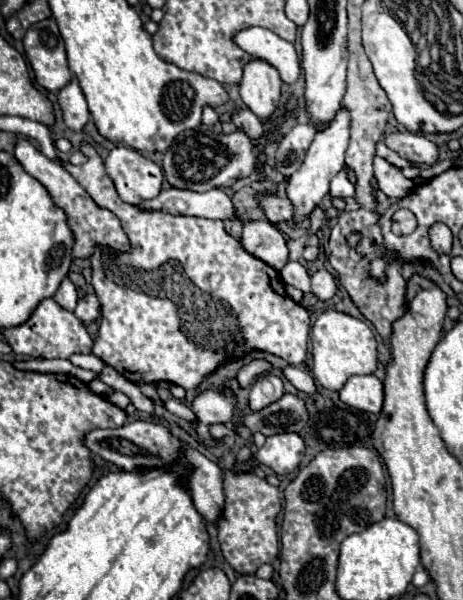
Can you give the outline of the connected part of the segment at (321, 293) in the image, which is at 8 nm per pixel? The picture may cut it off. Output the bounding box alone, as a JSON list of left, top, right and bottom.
[312,268,336,302]

